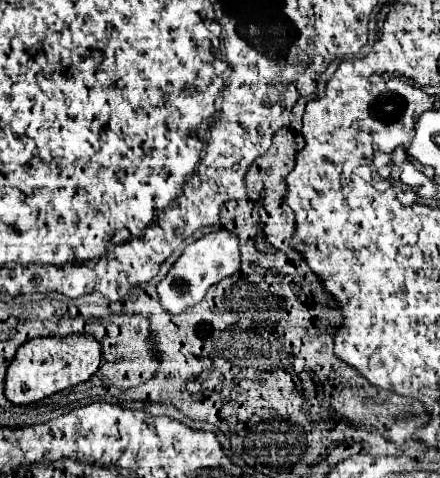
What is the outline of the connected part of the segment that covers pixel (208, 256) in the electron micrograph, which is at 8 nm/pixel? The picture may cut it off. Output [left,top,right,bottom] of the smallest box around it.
[158,230,240,314]

